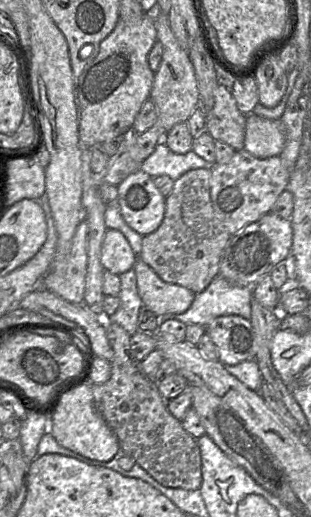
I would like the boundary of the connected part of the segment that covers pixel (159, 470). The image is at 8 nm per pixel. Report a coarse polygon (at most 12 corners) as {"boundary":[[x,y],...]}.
{"boundary":[[106,323],[111,377],[94,406],[119,446],[169,488],[198,490],[201,455]]}

